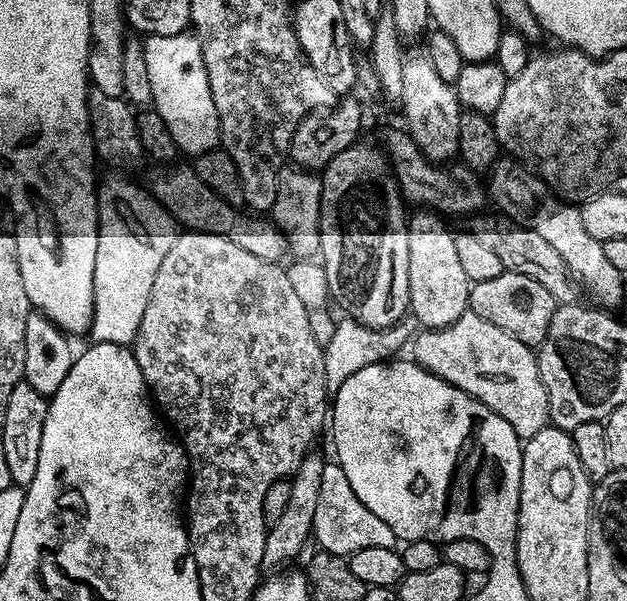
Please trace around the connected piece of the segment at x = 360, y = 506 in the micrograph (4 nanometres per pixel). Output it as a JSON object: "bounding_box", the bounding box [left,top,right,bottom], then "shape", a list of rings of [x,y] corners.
{"bounding_box":[313,463,396,558],"shape":[[[327,463],[320,475],[320,495],[316,502],[316,519],[314,520],[313,540],[318,540],[317,548],[334,553],[338,557],[349,558],[351,553],[364,547],[395,548],[396,538],[392,527],[380,519],[380,515],[372,515],[360,499],[356,499],[356,491],[352,491],[352,483],[348,483],[348,475],[337,463]]]}

